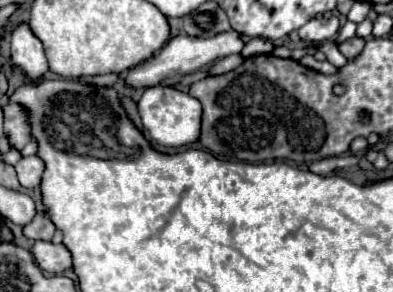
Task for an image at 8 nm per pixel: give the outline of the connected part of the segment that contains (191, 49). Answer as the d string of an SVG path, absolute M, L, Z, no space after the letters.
M227 31L227 33L215 35L211 39L195 39L195 37L189 37L189 35L173 37L173 39L169 39L169 43L157 55L153 55L151 59L147 59L141 65L129 69L123 83L125 83L125 87L131 87L131 89L137 89L137 87L147 89L147 87L153 87L153 85L161 85L167 79L173 79L175 75L187 75L187 73L193 73L193 71L221 59L221 57L241 53L241 49L243 49L243 41L241 41L239 33L235 33L235 31Z

